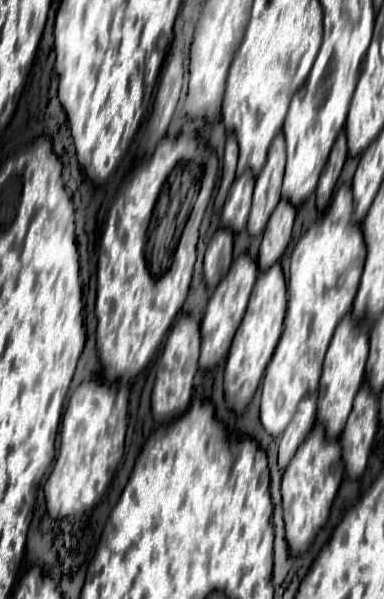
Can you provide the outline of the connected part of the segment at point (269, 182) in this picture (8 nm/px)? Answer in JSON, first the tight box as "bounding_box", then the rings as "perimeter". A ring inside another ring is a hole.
{"bounding_box":[248,133,284,237],"perimeter":[[[278,133],[276,141],[272,141],[272,149],[268,149],[268,161],[264,163],[264,169],[260,171],[260,177],[256,177],[254,197],[252,197],[252,209],[248,217],[248,233],[254,237],[264,231],[270,213],[280,201],[280,187],[282,187],[282,173],[284,173],[284,135]]]}

